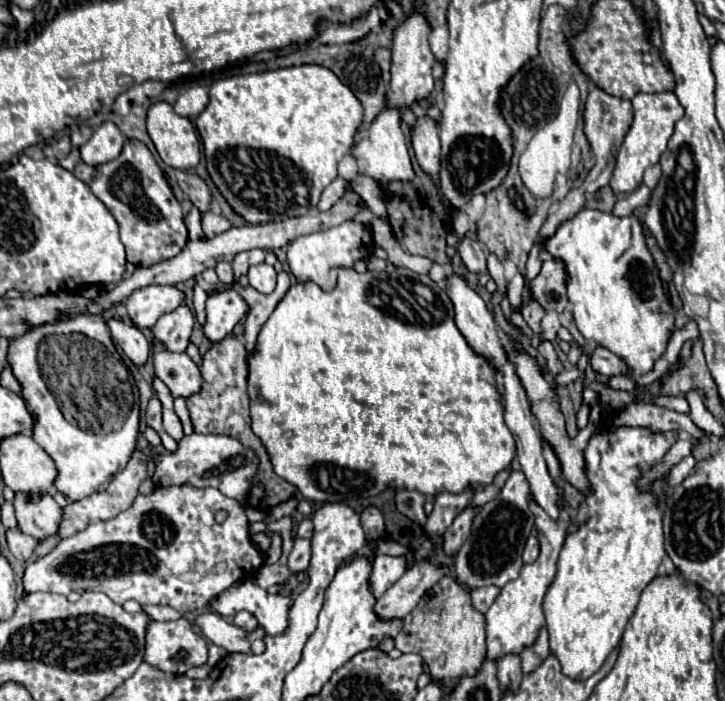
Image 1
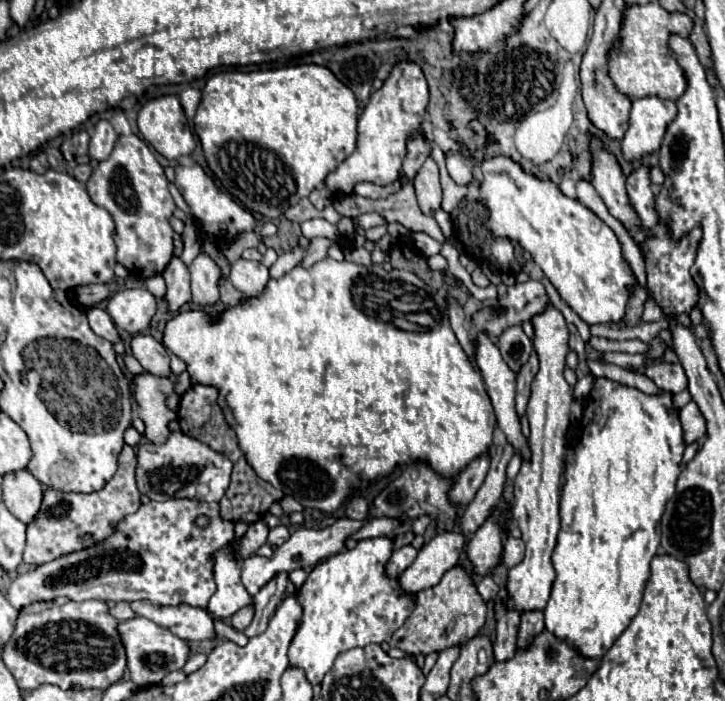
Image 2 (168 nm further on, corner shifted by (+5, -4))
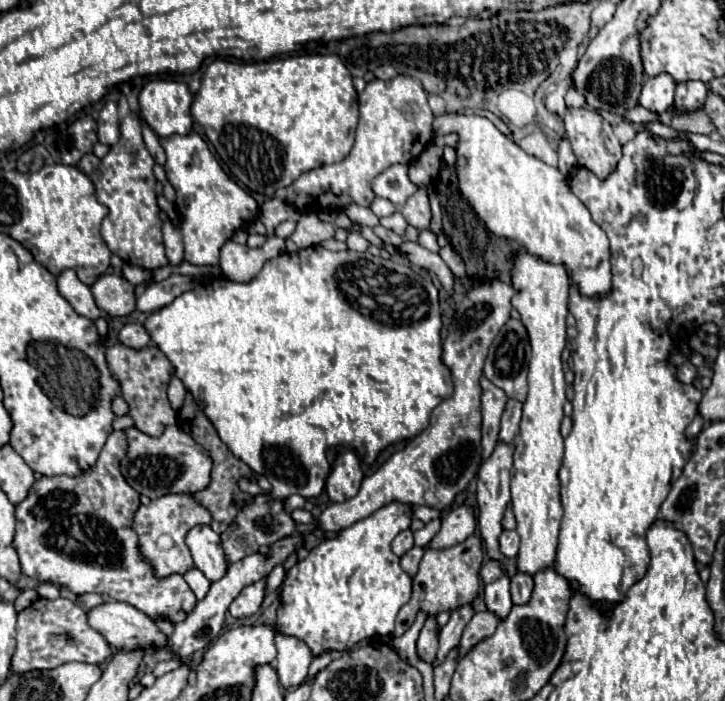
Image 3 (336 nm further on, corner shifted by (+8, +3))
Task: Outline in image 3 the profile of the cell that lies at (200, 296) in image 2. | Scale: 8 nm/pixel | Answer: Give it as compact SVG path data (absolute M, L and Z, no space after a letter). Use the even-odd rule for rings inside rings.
M196 132L186 136L172 134L160 138L166 152L166 178L176 190L176 206L182 218L180 230L184 238L184 260L190 264L218 264L220 248L232 234L258 218L256 200L238 186L218 164L204 138Z

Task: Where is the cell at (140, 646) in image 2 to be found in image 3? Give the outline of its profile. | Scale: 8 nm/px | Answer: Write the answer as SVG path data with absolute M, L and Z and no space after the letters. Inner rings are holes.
M110 600L90 608L88 624L118 650L166 646L166 636L156 628L152 618L126 602Z

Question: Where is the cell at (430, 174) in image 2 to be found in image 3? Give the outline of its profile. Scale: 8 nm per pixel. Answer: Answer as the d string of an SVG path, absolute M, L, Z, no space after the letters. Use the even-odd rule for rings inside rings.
M420 188L414 196L410 196L406 200L406 204L402 206L402 216L406 218L406 222L410 226L414 226L416 230L426 230L432 218L430 212L430 202L428 202L428 194L424 188Z

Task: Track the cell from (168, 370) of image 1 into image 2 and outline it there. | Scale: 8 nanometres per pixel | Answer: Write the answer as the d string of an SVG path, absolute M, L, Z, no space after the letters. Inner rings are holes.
M139 335L131 341L131 351L143 365L143 369L157 377L173 379L173 371L169 365L169 353L167 349L155 341L151 335Z

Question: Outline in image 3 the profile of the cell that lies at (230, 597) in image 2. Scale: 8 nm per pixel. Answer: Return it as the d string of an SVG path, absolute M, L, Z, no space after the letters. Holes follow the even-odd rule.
M198 524L190 528L186 534L186 546L192 552L196 568L202 570L210 582L216 582L220 576L224 576L228 562L224 560L224 550L220 548L220 536L210 526Z

